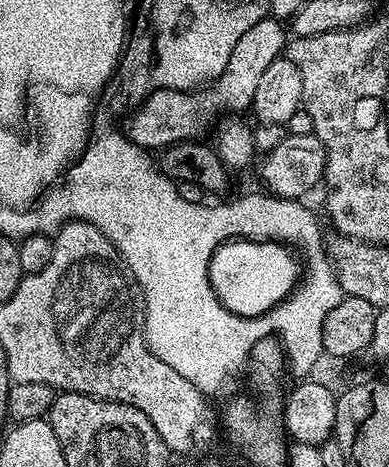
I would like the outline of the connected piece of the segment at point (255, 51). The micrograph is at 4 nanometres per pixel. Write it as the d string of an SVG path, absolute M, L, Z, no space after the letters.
M273 17L256 21L256 25L252 25L252 29L244 32L240 36L240 41L236 41L232 57L228 57L226 69L205 89L191 91L160 89L159 92L148 96L142 104L130 112L134 116L133 122L130 123L130 135L134 144L147 149L155 149L154 147L165 149L176 143L198 141L203 138L202 134L210 126L211 128L215 126L221 114L249 112L254 106L256 89L260 86L260 77L264 77L264 69L268 69L268 65L272 65L272 61L279 58L287 46L288 35L284 27L282 32L282 27L283 24Z

